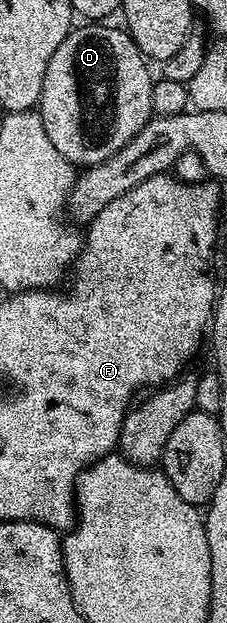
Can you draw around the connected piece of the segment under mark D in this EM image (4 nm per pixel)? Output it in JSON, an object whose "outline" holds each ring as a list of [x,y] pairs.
{"outline":[[[85,22],[82,25],[82,28],[70,28],[67,38],[59,42],[59,50],[51,54],[47,74],[43,74],[39,105],[41,125],[47,130],[47,138],[51,138],[55,150],[74,166],[101,164],[111,158],[111,154],[123,150],[123,146],[127,146],[153,116],[151,90],[155,76],[149,73],[147,57],[138,50],[128,32],[121,26],[112,28],[109,22]]]}

